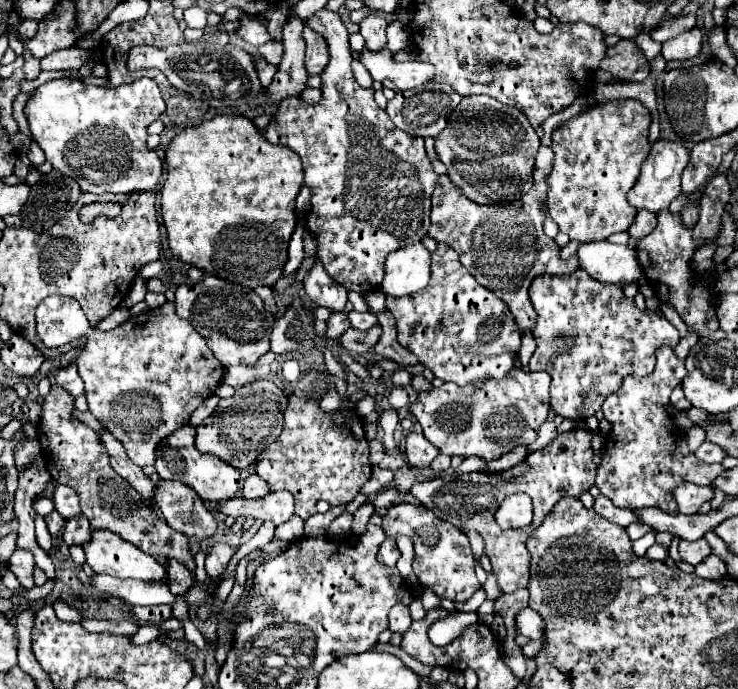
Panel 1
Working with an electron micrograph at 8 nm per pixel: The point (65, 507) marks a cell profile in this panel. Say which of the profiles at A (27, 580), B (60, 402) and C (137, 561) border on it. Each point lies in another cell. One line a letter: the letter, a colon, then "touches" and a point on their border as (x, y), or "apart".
A: apart
B: touches (76, 492)
C: apart

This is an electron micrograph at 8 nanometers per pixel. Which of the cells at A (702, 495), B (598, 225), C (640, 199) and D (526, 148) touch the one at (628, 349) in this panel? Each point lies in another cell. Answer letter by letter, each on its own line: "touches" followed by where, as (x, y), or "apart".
A: apart
B: apart
C: apart
D: apart

